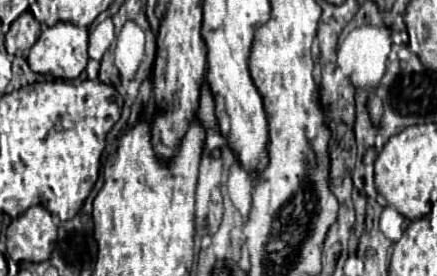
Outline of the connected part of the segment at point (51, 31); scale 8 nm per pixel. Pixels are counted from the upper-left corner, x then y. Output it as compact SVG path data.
M60 22L52 28L44 28L36 44L30 48L28 64L38 74L52 74L54 78L64 80L78 78L88 64L88 28L80 28L70 22Z

